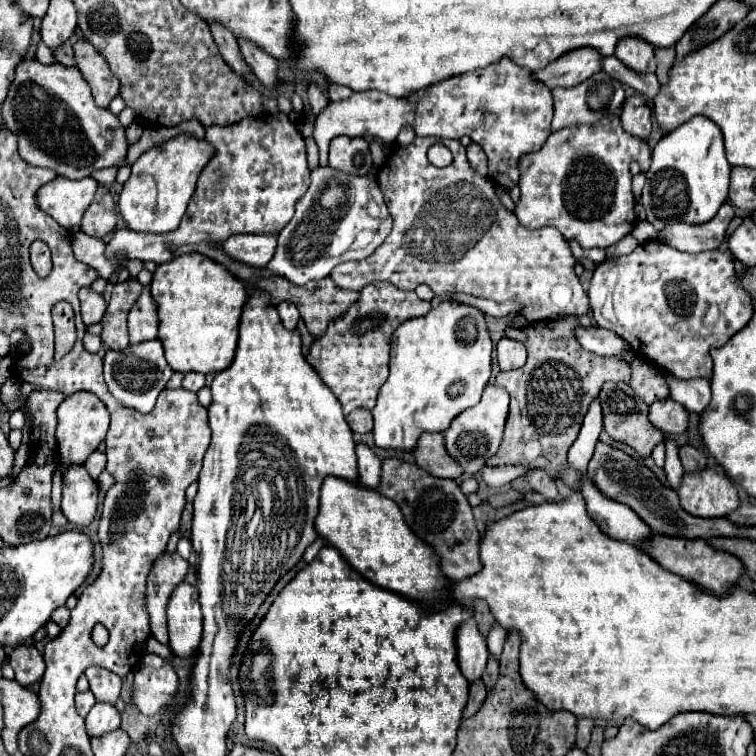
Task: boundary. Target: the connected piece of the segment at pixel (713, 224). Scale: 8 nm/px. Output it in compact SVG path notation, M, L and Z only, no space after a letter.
M724 203L712 221L702 225L688 225L684 221L668 225L668 229L660 231L658 239L686 253L716 249L722 243L732 217L734 217L734 207L730 203Z

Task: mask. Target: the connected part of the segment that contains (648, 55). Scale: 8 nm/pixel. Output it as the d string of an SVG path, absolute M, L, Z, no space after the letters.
M624 37L616 45L616 57L638 73L654 73L654 47L640 37Z

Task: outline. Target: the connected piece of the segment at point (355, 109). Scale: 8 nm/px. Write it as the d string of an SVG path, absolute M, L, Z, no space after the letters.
M502 57L500 61L496 61L484 69L468 71L462 75L452 75L440 83L426 87L424 91L418 91L418 93L402 97L402 99L396 99L382 91L362 91L362 93L352 93L346 101L338 101L338 103L332 101L316 117L314 139L320 147L320 165L326 165L326 163L322 163L322 157L328 155L328 145L338 135L348 135L348 137L370 135L370 137L378 137L386 143L394 143L398 133L404 127L412 127L414 133L420 137L436 135L436 137L446 137L446 139L460 139L462 135L468 135L474 143L478 143L484 149L484 153L488 157L488 177L502 189L512 189L518 183L518 175L520 175L518 159L524 153L536 151L544 145L544 141L552 133L550 121L552 121L552 93L550 93L550 89L544 83L536 83L530 69L518 67L512 59Z

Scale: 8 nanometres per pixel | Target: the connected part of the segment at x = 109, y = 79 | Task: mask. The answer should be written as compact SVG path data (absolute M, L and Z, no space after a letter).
M84 39L74 43L74 59L76 67L84 75L86 83L92 89L92 97L98 107L108 107L112 97L118 95L118 77L112 75L108 63L100 57L100 53Z

